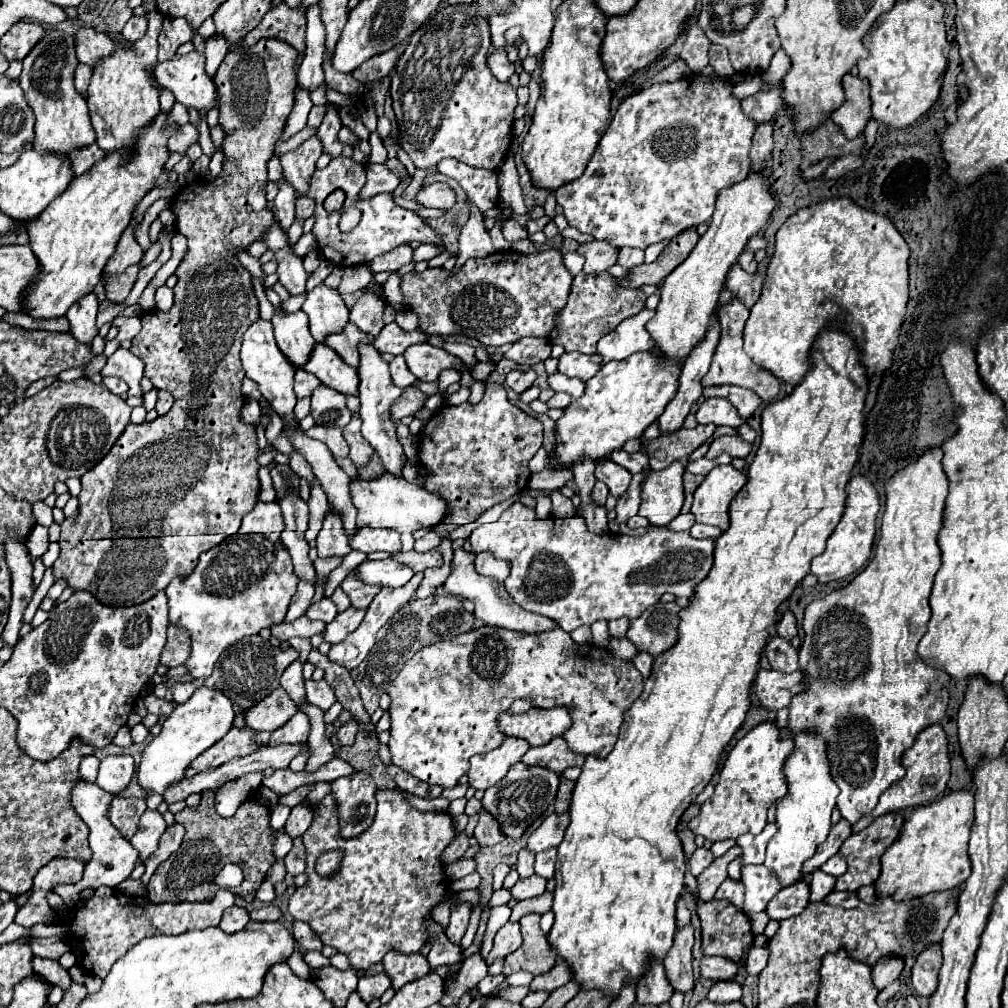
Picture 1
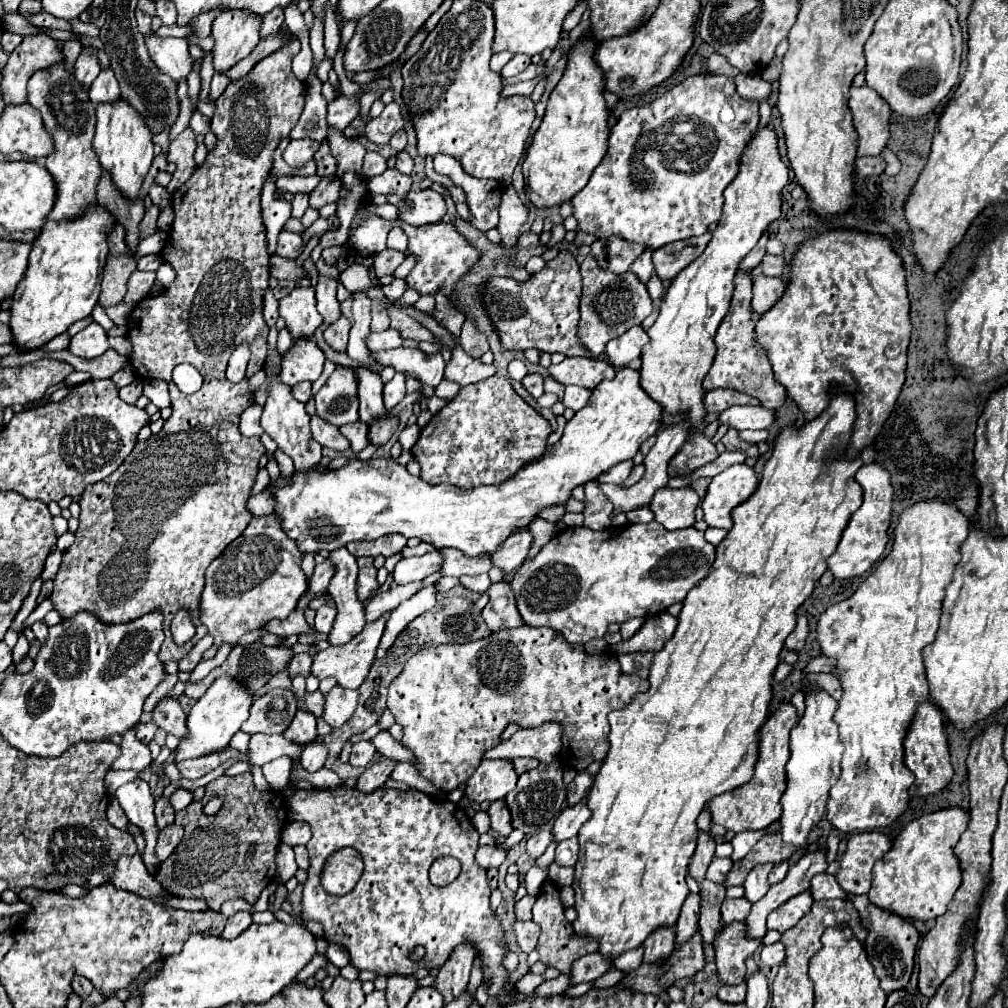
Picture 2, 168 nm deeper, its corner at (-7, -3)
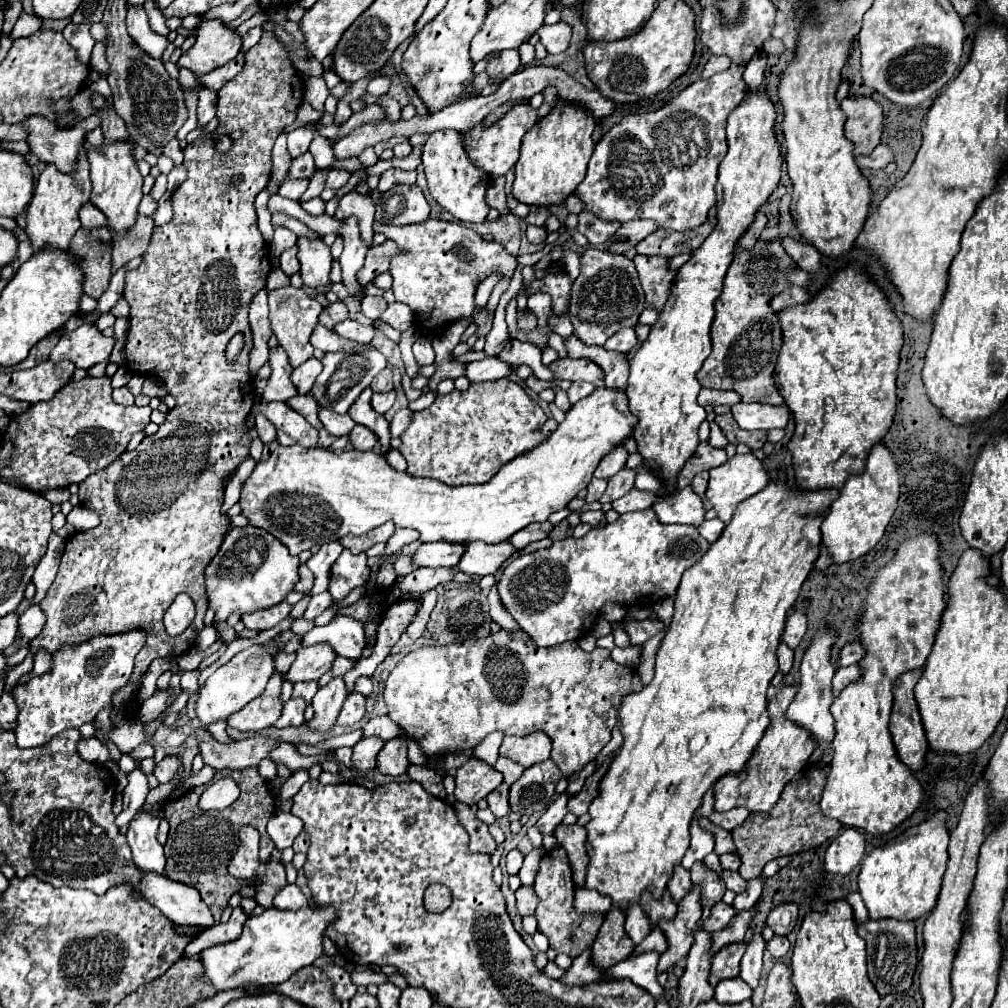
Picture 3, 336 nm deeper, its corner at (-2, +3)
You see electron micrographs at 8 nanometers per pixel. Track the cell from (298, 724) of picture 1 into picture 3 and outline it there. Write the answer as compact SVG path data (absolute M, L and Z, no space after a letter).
M293 697L283 705L281 717L275 721L275 727L287 727L287 725L303 725L303 711L305 711L305 701L301 697Z

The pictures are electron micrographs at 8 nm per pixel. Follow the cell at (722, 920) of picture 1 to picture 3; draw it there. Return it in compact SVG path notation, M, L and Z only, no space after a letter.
M735 943L723 947L711 961L711 973L709 973L709 985L715 987L723 979L731 979L739 975L739 963L745 953L745 943Z

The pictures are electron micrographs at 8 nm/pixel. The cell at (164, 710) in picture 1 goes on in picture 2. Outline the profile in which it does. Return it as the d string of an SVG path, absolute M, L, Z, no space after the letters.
M170 697L162 699L152 713L152 721L166 733L176 735L178 739L186 735L186 713L182 711L176 699L170 699Z

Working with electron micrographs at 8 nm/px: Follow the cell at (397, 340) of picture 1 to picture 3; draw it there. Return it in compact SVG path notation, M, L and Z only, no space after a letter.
M347 319L347 321L341 321L339 325L335 325L333 329L337 335L341 337L347 337L347 339L353 339L357 343L369 343L375 335L375 329L373 327L365 327L353 319Z

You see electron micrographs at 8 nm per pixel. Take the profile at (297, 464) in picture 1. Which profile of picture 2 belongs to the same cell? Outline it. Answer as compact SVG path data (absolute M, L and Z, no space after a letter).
M280 371L270 381L268 401L264 405L264 413L262 413L260 425L278 443L278 447L288 457L292 457L296 471L310 471L322 459L322 453L320 453L322 447L320 447L320 443L316 443L316 439L312 439L310 415L306 413L306 405L304 403L296 403L296 399L292 399L292 387L286 385L286 383L280 383Z

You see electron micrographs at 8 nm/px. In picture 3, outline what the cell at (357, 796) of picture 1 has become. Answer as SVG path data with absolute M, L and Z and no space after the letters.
M391 739L385 743L383 751L377 757L377 771L383 775L405 775L409 769L407 759L407 741L405 739Z

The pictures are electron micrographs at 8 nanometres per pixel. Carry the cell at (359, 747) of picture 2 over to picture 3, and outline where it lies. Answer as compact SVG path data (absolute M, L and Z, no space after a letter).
M369 737L369 739L361 739L355 747L353 747L353 763L355 769L371 773L377 765L377 753L383 749L385 741L379 737Z

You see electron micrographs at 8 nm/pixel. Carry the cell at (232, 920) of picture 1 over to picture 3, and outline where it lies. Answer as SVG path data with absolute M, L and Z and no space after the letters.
M235 907L229 921L227 923L217 923L205 931L201 931L187 947L185 947L185 957L197 957L203 949L209 949L213 945L219 943L229 943L235 941L241 931L243 931L243 923L245 923L247 915L243 913L241 907Z

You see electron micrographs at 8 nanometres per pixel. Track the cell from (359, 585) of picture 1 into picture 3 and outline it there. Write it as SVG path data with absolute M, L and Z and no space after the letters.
M343 549L339 559L335 561L331 569L331 581L329 581L329 593L335 601L345 599L355 587L363 587L365 581L369 579L369 567L367 567L367 557L365 553L353 555L351 551Z

